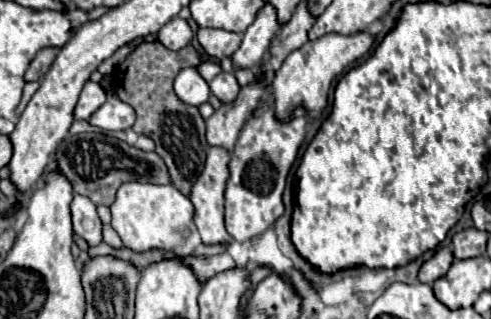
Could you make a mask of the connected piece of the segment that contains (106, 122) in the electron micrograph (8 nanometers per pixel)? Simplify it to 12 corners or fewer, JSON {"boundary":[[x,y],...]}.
{"boundary":[[115,93],[87,121],[103,131],[129,129],[133,107]]}

